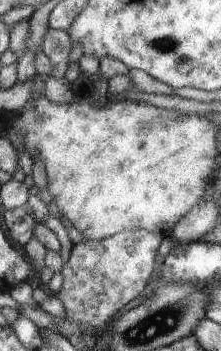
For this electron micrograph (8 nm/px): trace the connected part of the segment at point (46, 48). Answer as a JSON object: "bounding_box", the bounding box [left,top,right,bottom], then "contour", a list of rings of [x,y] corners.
{"bounding_box":[42,28,72,78],"contour":[[[48,28],[44,35],[42,50],[52,64],[52,76],[62,78],[70,64],[72,37],[67,30]]]}

